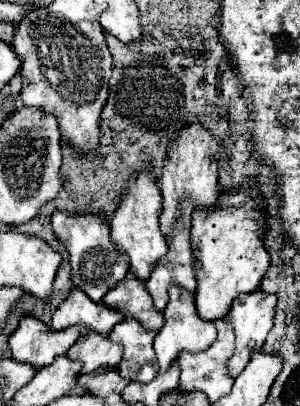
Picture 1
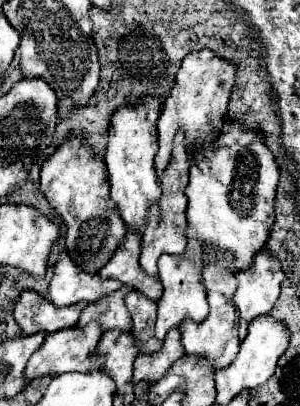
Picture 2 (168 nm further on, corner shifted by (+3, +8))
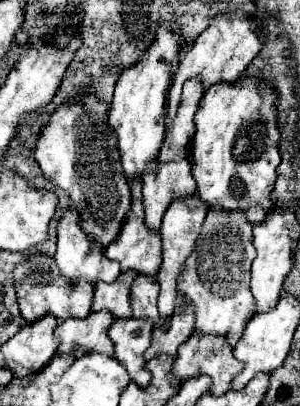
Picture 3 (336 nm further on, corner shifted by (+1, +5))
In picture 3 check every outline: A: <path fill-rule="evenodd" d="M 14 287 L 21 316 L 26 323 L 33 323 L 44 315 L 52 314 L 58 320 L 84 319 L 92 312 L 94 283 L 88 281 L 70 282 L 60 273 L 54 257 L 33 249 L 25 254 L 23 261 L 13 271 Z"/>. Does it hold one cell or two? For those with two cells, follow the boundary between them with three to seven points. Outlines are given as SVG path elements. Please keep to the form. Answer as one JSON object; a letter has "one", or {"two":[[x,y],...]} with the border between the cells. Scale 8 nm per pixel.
{"A":"one"}

